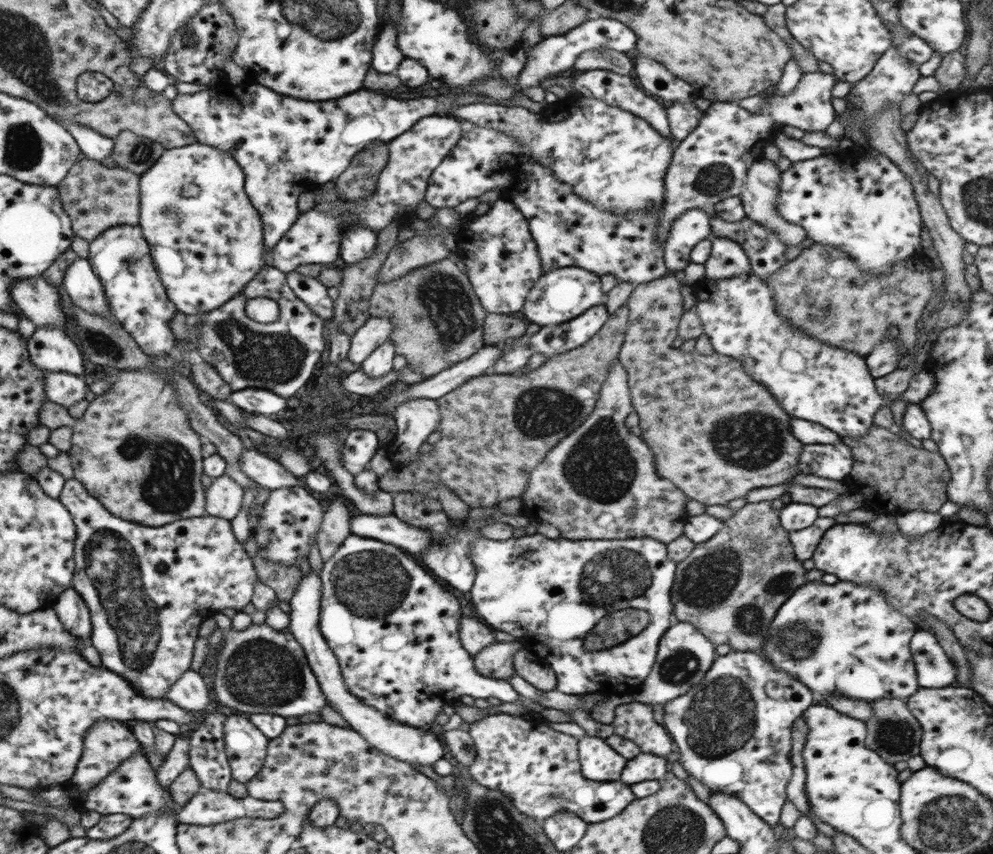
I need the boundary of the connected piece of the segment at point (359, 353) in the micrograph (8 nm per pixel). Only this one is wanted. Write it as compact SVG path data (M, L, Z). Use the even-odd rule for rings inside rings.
M369 317L351 336L347 358L354 364L361 365L372 351L389 340L394 330L394 321L390 317Z

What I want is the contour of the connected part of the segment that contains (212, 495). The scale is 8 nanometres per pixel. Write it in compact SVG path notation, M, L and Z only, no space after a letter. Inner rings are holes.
M226 474L213 478L206 491L206 508L210 516L232 520L242 506L242 487Z

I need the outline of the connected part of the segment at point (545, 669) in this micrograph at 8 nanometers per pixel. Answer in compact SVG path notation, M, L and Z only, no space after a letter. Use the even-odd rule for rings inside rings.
M524 648L516 652L513 664L516 675L526 680L526 682L530 682L537 690L548 692L556 689L558 678L556 678L556 674L550 668L550 665L528 660L528 651Z

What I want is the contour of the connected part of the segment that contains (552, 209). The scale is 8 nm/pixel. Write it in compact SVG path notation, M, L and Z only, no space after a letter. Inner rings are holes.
M476 124L468 132L461 134L461 139L446 159L434 169L424 200L434 209L454 209L462 202L478 198L490 190L498 191L500 199L512 202L526 218L532 239L538 247L544 273L557 268L580 267L595 272L599 277L613 274L619 282L626 281L635 285L662 278L669 273L663 257L664 246L658 241L659 216L664 214L664 206L660 209L650 208L648 211L636 211L626 215L614 215L596 209L596 205L574 194L572 187L560 183L550 169L536 163L529 155L529 150L521 146L508 132Z

